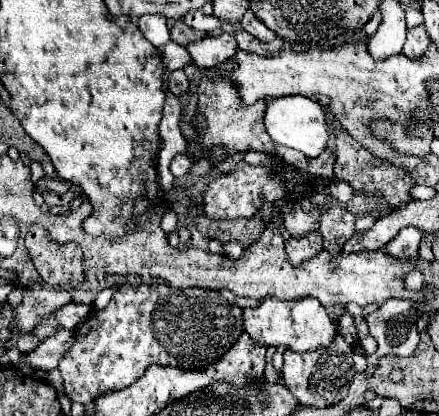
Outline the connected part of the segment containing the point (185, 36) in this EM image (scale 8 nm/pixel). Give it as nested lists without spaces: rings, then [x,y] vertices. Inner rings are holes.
[[[181,19],[175,21],[175,25],[171,27],[171,41],[175,41],[175,43],[181,45],[181,47],[187,47],[187,43],[199,41],[199,39],[203,39],[203,37],[205,37],[203,31],[195,31],[195,29],[187,27]]]

